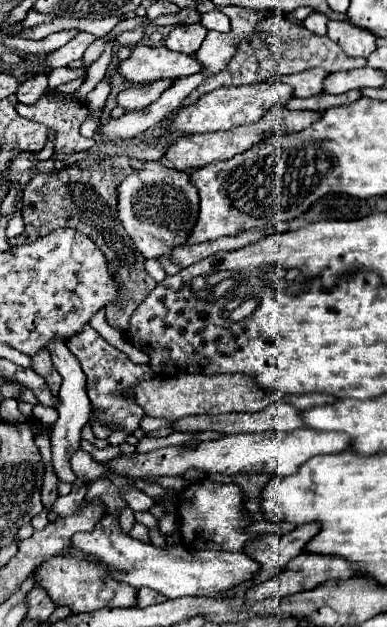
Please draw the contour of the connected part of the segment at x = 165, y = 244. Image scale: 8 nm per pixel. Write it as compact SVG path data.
M142 162L142 168L132 170L132 174L118 184L118 218L144 258L168 256L178 244L186 240L190 228L194 226L196 216L198 216L198 192L190 184L186 172L170 170L160 162Z

